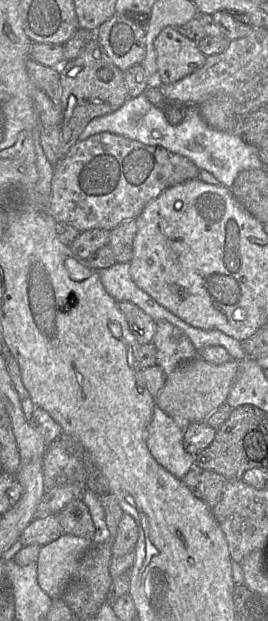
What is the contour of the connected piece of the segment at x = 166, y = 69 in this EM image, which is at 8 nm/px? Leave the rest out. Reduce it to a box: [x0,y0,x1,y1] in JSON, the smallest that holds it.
[154,26,206,85]

